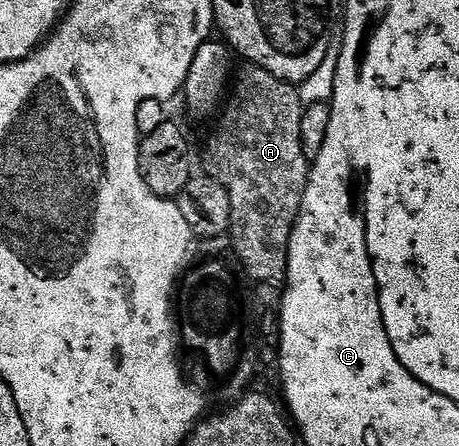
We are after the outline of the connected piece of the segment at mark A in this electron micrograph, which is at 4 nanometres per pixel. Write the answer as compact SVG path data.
M249 64L244 67L246 70L241 75L236 75L237 91L233 94L233 103L225 110L225 115L221 118L221 123L217 126L217 131L209 138L209 151L205 154L205 166L208 177L214 178L223 188L227 188L227 196L231 200L231 239L233 238L233 250L237 253L237 258L241 261L241 266L254 279L257 284L271 284L278 288L285 285L285 273L289 267L289 241L293 235L293 229L297 223L297 217L301 215L301 201L305 195L305 189L309 183L309 172L311 169L310 159L303 156L303 146L299 140L299 124L301 123L302 102L298 91L290 83L281 82L271 72L263 68Z

